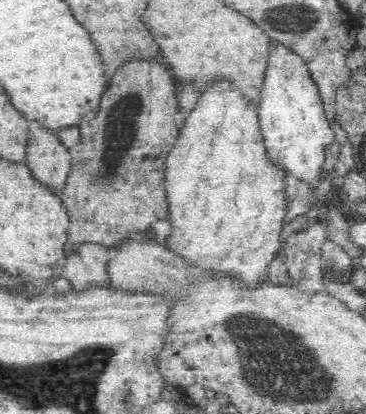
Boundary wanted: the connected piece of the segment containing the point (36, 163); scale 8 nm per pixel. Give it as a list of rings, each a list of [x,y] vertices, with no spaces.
[[[35,121],[28,128],[25,161],[32,175],[61,195],[71,168],[71,154],[56,132]]]

